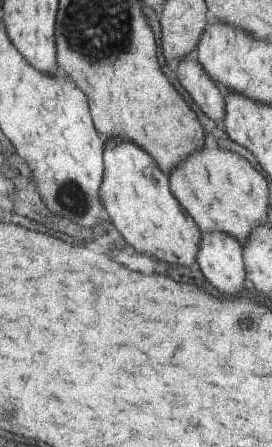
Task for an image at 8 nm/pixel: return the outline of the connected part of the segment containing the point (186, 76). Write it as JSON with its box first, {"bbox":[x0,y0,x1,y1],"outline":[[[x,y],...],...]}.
{"bbox":[178,52,225,124],"outline":[[[197,52],[189,53],[179,63],[178,79],[205,115],[222,124],[225,120],[225,94],[220,85],[199,63]]]}

